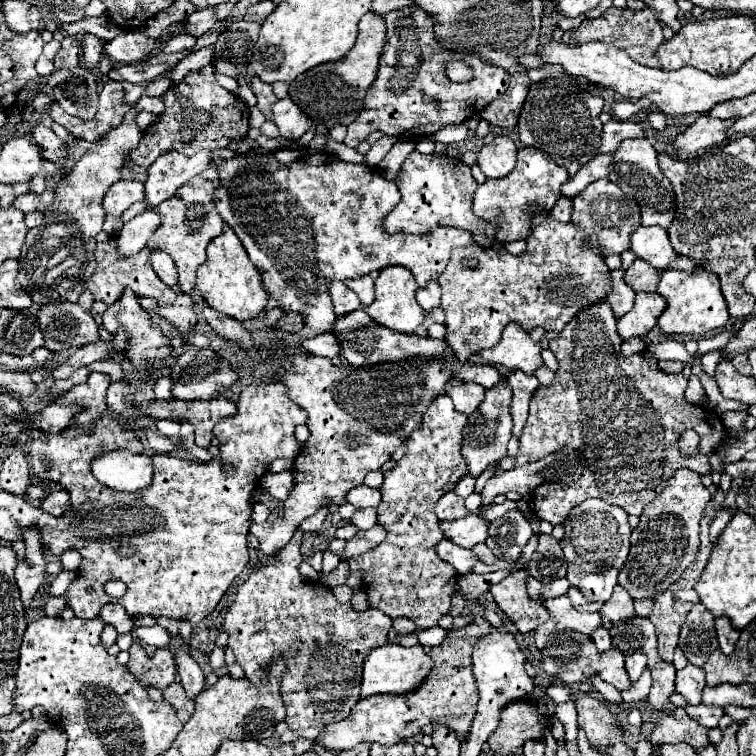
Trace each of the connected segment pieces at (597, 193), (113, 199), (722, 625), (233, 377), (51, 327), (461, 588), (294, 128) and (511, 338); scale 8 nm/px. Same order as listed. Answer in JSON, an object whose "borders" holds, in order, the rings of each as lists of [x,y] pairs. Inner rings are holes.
{"borders":[[[[601,178],[589,184],[589,188],[585,188],[577,198],[573,198],[571,224],[581,228],[589,246],[597,248],[601,256],[609,256],[629,250],[629,236],[641,226],[641,214],[633,198],[627,198],[623,190],[609,178]]],[[[121,180],[117,184],[113,184],[105,198],[103,198],[103,210],[105,210],[105,222],[103,222],[103,230],[109,236],[117,236],[117,232],[123,226],[123,212],[137,200],[143,200],[145,196],[145,188],[141,182],[131,182],[131,180]]],[[[725,616],[715,620],[715,630],[717,630],[717,638],[719,638],[719,648],[723,650],[723,654],[731,654],[735,648],[735,642],[739,638],[739,632],[731,626],[731,622]]],[[[193,348],[187,350],[185,354],[181,354],[175,364],[171,366],[171,378],[175,382],[173,386],[173,396],[177,400],[213,400],[217,396],[223,394],[223,390],[233,388],[235,384],[239,384],[239,376],[237,372],[231,368],[231,364],[223,358],[219,358],[219,354],[211,348]]],[[[75,302],[41,306],[35,316],[45,336],[45,346],[53,352],[61,352],[65,346],[77,350],[99,338],[99,326],[91,312]]],[[[499,570],[499,572],[489,572],[489,574],[465,574],[457,578],[457,592],[465,598],[465,600],[477,600],[481,594],[485,594],[489,590],[491,584],[501,582],[509,572],[507,570]]],[[[289,98],[273,104],[273,120],[287,140],[299,140],[311,128],[311,120]]],[[[509,322],[503,330],[503,338],[493,348],[485,348],[479,354],[489,364],[501,364],[505,368],[519,368],[525,374],[533,374],[541,360],[541,346],[529,338],[529,334],[517,324]]]]}

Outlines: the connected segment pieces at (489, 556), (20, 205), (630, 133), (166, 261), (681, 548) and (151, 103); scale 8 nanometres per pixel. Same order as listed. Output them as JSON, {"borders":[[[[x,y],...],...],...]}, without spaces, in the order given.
{"borders":[[[[477,544],[477,548],[473,548],[473,552],[485,564],[495,564],[497,562],[497,556],[493,556],[493,552],[487,548],[487,544]]],[[[25,194],[25,196],[19,196],[19,198],[13,202],[13,206],[15,206],[17,210],[21,210],[23,214],[35,212],[35,210],[39,208],[39,196],[37,196],[37,194]]],[[[609,120],[603,126],[603,146],[600,146],[600,152],[615,152],[621,144],[621,140],[627,138],[643,138],[645,130],[637,122],[621,122],[621,120]]],[[[153,250],[153,252],[151,252],[151,266],[153,266],[155,274],[157,274],[165,284],[169,284],[169,286],[177,284],[175,264],[173,264],[173,260],[171,260],[165,252]]],[[[679,468],[663,492],[645,506],[639,526],[631,532],[629,558],[619,574],[619,586],[623,586],[633,600],[657,598],[657,594],[665,592],[665,588],[689,568],[699,552],[699,522],[709,500],[711,494],[701,484],[701,476],[689,468]]],[[[143,96],[137,104],[133,104],[139,112],[151,112],[151,114],[161,114],[165,110],[165,104],[163,104],[163,96]]]]}

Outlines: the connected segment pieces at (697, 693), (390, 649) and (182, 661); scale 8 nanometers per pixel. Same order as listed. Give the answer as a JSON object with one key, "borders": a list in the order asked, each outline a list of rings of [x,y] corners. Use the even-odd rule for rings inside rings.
{"borders":[[[[687,664],[683,670],[677,670],[675,690],[685,696],[689,704],[701,704],[701,694],[705,688],[705,672],[699,666]]],[[[385,644],[375,648],[363,662],[363,680],[361,680],[361,698],[373,694],[409,694],[425,682],[433,668],[431,658],[423,652],[421,646],[405,648],[401,644]]],[[[177,650],[175,660],[177,660],[177,670],[179,670],[181,684],[185,686],[189,698],[195,698],[205,688],[203,670],[199,668],[199,664],[185,650]]]]}

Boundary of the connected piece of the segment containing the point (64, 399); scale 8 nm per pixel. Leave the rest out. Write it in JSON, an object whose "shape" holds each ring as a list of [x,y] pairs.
{"shape":[[[91,372],[89,380],[85,384],[77,384],[65,394],[61,394],[55,404],[65,404],[65,406],[79,406],[81,412],[73,416],[73,424],[87,430],[93,428],[93,424],[107,414],[105,406],[105,392],[109,388],[109,374],[101,372]]]}

